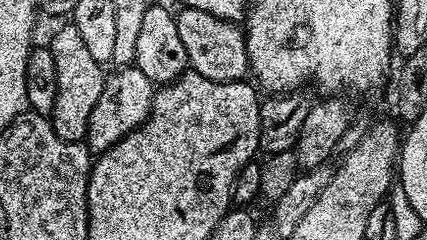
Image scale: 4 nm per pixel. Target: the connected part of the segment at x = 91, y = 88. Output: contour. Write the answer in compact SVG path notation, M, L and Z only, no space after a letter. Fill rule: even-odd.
M75 25L67 26L50 41L57 70L57 97L50 118L54 133L58 133L62 141L84 143L90 129L90 113L94 113L94 105L98 105L98 97L102 97L106 71L101 63L94 61L94 56L86 49L82 33L78 33Z

